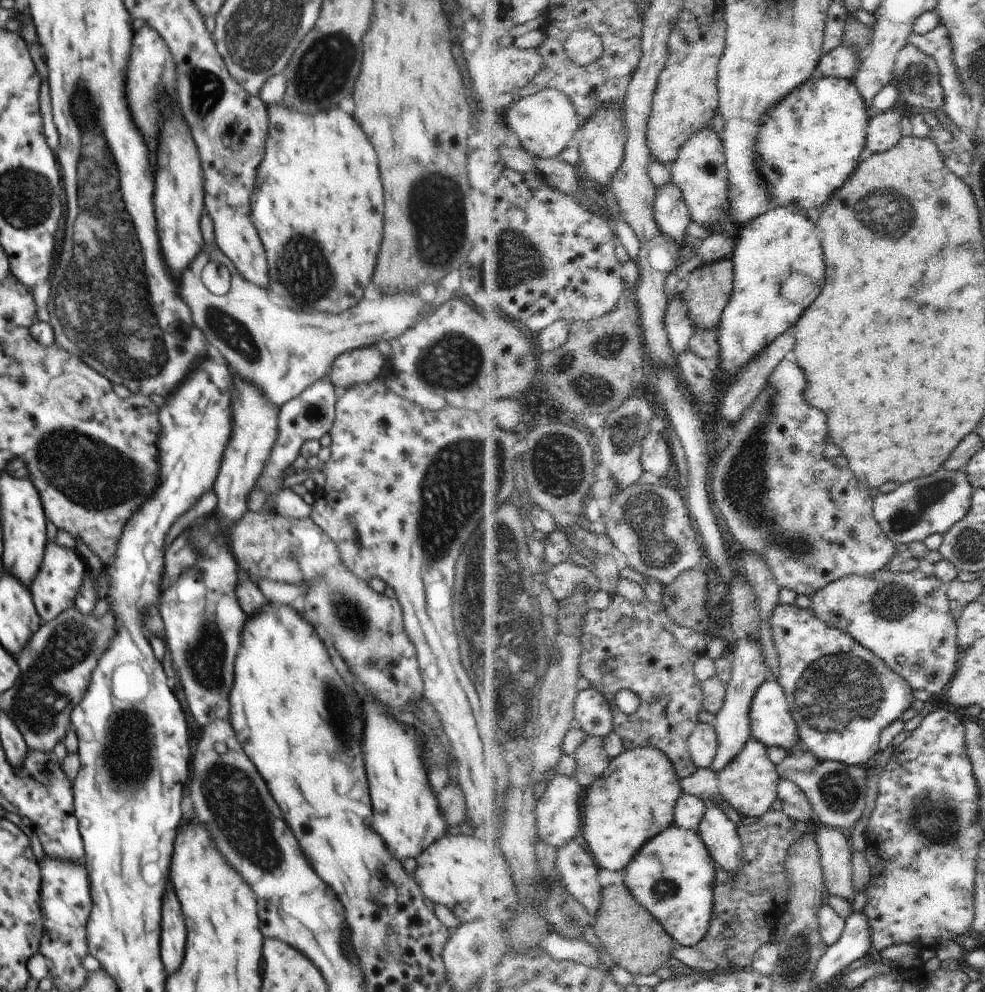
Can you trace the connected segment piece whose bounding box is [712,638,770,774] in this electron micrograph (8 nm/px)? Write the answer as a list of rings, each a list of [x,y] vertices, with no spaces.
[[[743,638],[734,644],[733,651],[735,660],[732,679],[728,684],[725,705],[715,720],[719,731],[720,746],[712,769],[718,774],[724,772],[746,750],[748,743],[754,738],[751,719],[753,704],[760,687],[770,678],[769,664],[762,644],[751,638]]]

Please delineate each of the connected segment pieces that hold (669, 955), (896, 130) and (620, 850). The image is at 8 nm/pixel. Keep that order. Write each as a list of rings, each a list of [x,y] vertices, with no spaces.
[[[624,882],[621,885],[606,887],[603,892],[604,902],[596,917],[595,931],[604,943],[606,950],[612,955],[617,967],[622,967],[634,976],[652,976],[662,968],[669,966],[675,960],[675,953],[680,947],[677,940],[667,931],[667,928],[648,910],[647,906],[638,902],[631,888]]]
[[[896,111],[878,114],[868,129],[868,149],[875,153],[885,153],[896,148],[902,136],[902,116]]]
[[[654,747],[627,750],[613,759],[583,802],[583,836],[601,868],[626,870],[644,846],[675,824],[675,810],[684,794],[680,780],[672,759]]]

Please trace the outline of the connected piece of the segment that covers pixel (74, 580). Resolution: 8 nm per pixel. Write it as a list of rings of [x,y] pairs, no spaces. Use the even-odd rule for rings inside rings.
[[[48,543],[36,578],[29,588],[37,613],[44,622],[56,618],[62,611],[74,605],[76,595],[83,585],[88,565],[81,554],[74,549],[64,549],[57,543]]]

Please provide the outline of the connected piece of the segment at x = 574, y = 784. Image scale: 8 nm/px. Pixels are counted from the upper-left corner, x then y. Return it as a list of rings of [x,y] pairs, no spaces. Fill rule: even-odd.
[[[558,775],[538,802],[539,840],[561,849],[582,830],[582,783],[576,776]]]

